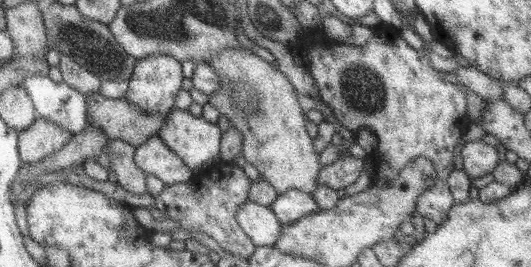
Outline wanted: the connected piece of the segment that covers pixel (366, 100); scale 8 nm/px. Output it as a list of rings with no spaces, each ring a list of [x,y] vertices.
[[[379,27],[362,47],[352,47],[350,44],[339,42],[313,42],[309,48],[306,69],[315,79],[320,98],[331,108],[336,121],[352,133],[357,132],[359,128],[365,128],[377,136],[379,168],[373,172],[373,183],[385,185],[415,158],[428,158],[434,162],[438,167],[438,180],[431,190],[423,194],[423,198],[419,198],[418,212],[423,218],[429,218],[439,225],[446,220],[455,204],[449,178],[451,172],[454,172],[456,162],[453,158],[453,148],[459,142],[461,126],[465,124],[467,116],[467,98],[455,84],[441,80],[441,76],[433,70],[431,62],[427,63],[425,52],[417,52],[399,36],[399,33],[397,28]]]

